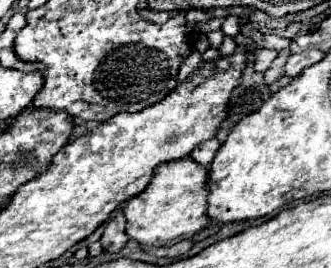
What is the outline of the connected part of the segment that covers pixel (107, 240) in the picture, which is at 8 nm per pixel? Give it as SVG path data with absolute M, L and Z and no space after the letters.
M122 210L116 212L116 216L112 220L108 220L104 234L100 238L104 250L108 252L118 252L126 242L128 242L128 234L126 234L126 218L122 214Z

